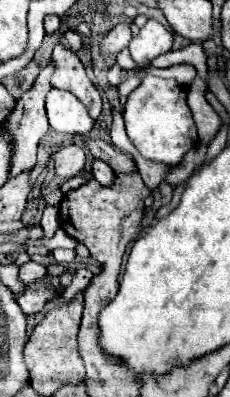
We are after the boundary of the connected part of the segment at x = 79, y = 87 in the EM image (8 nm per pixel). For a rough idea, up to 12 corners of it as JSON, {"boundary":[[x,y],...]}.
{"boundary":[[56,44],[50,84],[76,94],[96,120],[102,110],[98,88],[80,58]]}

